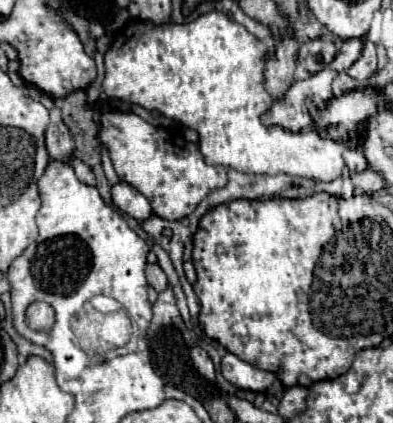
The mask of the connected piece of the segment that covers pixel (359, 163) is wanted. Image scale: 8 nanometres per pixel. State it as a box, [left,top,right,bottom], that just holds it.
[344,148,368,172]

